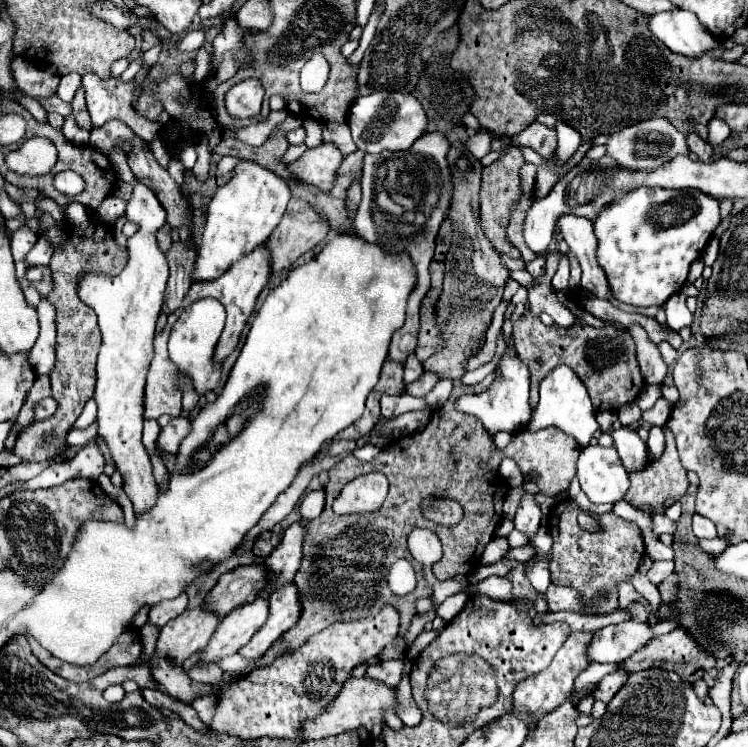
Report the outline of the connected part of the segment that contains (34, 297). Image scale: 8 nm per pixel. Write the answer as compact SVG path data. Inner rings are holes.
M21 277L21 279L19 279L19 283L21 283L21 287L23 287L23 293L25 293L25 299L29 301L29 305L37 307L37 305L39 305L39 301L41 301L39 293L37 293L31 285L27 285L27 283L25 283L25 277Z

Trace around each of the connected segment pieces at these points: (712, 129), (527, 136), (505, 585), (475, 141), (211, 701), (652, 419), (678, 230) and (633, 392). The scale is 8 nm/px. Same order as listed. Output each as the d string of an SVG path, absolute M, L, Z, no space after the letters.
M711 119L711 121L707 123L707 129L709 129L709 137L707 137L707 141L709 141L711 147L721 145L721 143L729 137L729 133L731 133L731 129L727 127L727 123L721 121L721 119Z
M535 121L525 131L511 137L511 145L513 147L531 147L539 155L551 157L555 153L555 147L557 147L557 135L553 129Z
M487 577L485 581L473 583L469 587L469 593L481 593L497 601L509 601L511 599L511 581L507 577Z
M481 129L481 133L473 135L469 141L467 141L467 149L471 151L471 155L475 155L477 159L483 159L489 151L491 151L491 141L493 141L493 135L489 129Z
M212 695L200 697L192 703L193 708L199 708L197 709L198 715L201 717L201 721L203 721L205 725L211 723L216 711L216 703L217 699Z
M659 398L654 406L642 413L643 421L662 427L669 418L673 404L664 398Z
M639 187L627 197L601 211L595 221L595 235L599 239L597 259L605 269L609 287L617 301L635 307L659 307L673 293L679 293L687 281L689 265L703 255L705 245L719 225L719 201L697 189L663 189L663 187Z
M525 311L515 323L513 323L513 339L515 349L529 367L529 373L533 377L533 403L531 407L537 407L537 389L539 383L547 377L549 371L557 365L567 365L577 373L577 377L585 383L595 411L617 411L621 405L633 403L637 395L643 391L645 383L639 373L639 365L635 359L635 343L629 331L620 331L613 325L607 325L603 329L595 329L583 321L577 321L573 327L545 327L531 311Z

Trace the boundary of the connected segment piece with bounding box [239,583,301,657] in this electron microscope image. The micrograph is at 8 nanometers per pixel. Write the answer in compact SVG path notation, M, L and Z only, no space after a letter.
M293 583L283 585L281 589L275 589L269 597L269 603L271 603L269 619L253 635L253 639L239 649L243 657L263 655L273 645L273 641L277 641L285 631L297 625L301 617L301 601L297 597L297 587Z

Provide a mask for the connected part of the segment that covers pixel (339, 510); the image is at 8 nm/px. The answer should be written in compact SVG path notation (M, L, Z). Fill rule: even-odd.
M381 473L361 475L343 487L343 491L333 503L333 511L337 515L377 511L383 505L387 491L389 491L389 481L385 475Z

